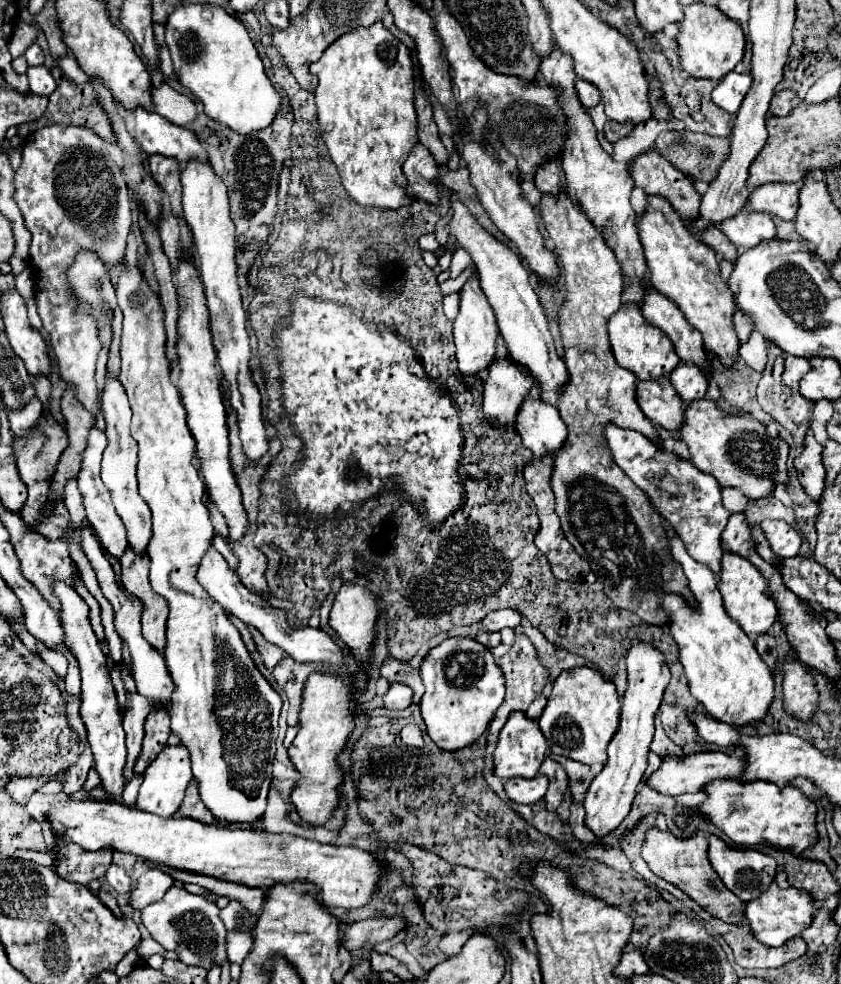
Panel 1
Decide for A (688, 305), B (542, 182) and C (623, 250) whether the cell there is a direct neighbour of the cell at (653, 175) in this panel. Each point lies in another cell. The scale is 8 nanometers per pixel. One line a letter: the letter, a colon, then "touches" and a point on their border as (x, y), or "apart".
A: touches (674, 209)
B: apart
C: touches (631, 174)

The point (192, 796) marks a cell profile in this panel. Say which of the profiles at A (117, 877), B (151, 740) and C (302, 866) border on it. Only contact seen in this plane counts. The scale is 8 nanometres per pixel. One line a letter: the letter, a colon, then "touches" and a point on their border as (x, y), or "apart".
A: apart
B: apart
C: touches (197, 820)

